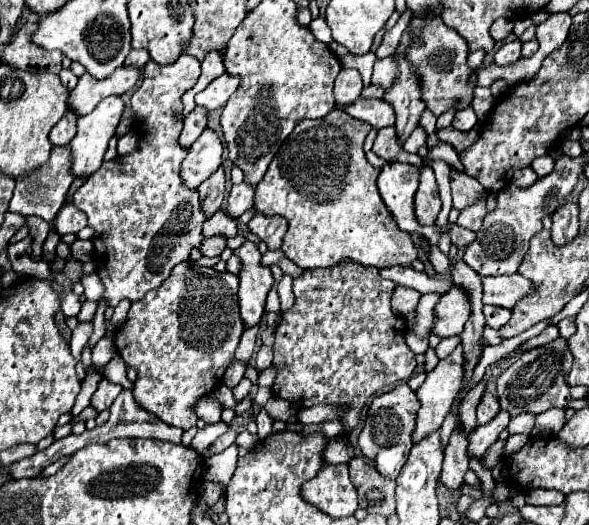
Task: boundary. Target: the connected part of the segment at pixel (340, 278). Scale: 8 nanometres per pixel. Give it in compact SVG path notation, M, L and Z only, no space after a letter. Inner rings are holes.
M343 261L343 265L335 265L329 269L309 269L301 277L293 279L295 305L289 311L281 313L281 323L275 329L275 345L273 345L273 367L277 371L277 379L273 385L273 393L281 399L287 399L302 407L317 404L347 405L339 421L345 427L345 435L349 435L359 419L361 411L367 405L369 397L379 389L387 389L399 381L407 381L415 369L415 353L405 345L405 319L391 311L391 293L395 283L379 277L377 267L365 267L353 261Z

